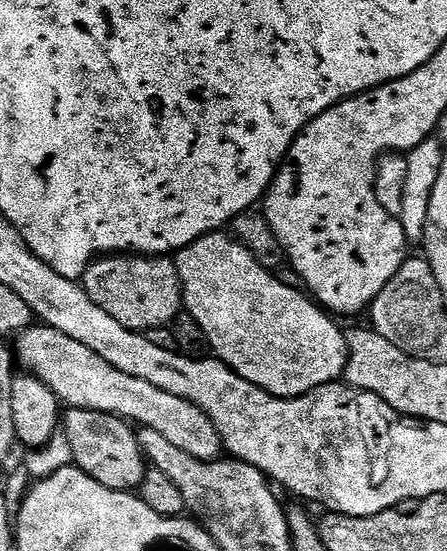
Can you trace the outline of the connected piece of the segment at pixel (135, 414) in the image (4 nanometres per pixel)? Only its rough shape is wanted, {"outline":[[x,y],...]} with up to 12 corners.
{"outline":[[45,325],[17,362],[67,408],[151,427],[200,461],[223,454],[196,404],[120,373]]}

